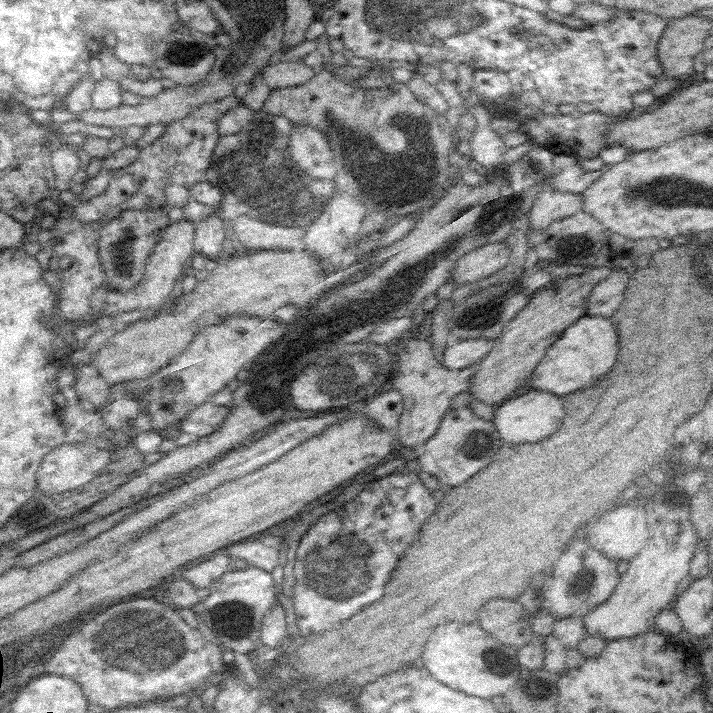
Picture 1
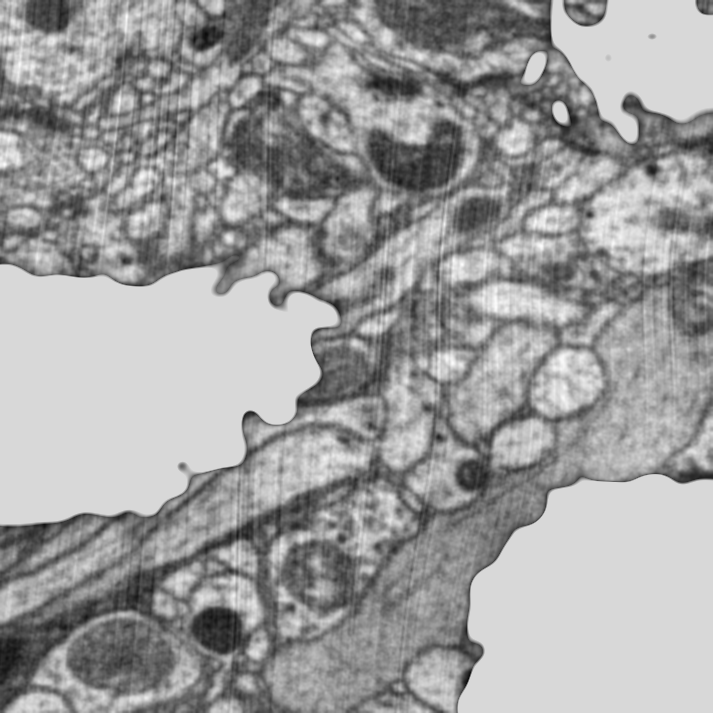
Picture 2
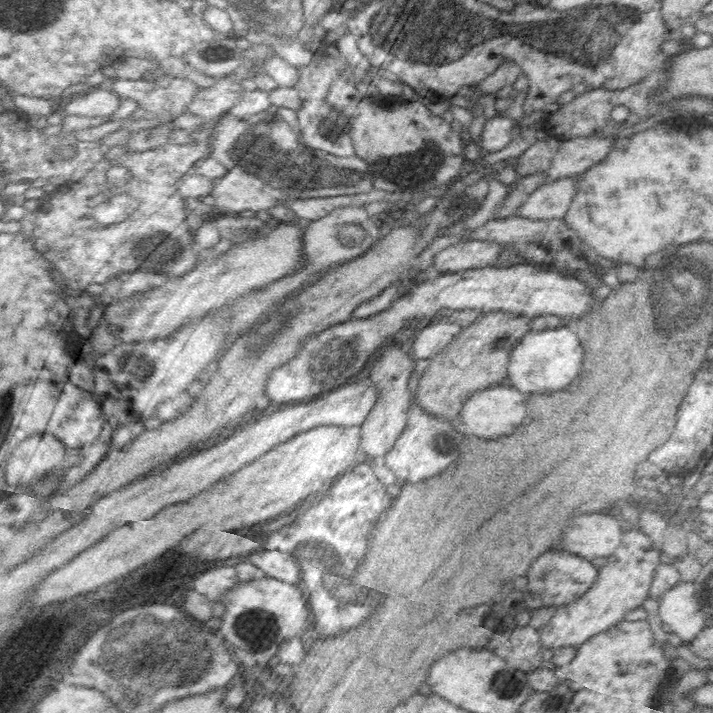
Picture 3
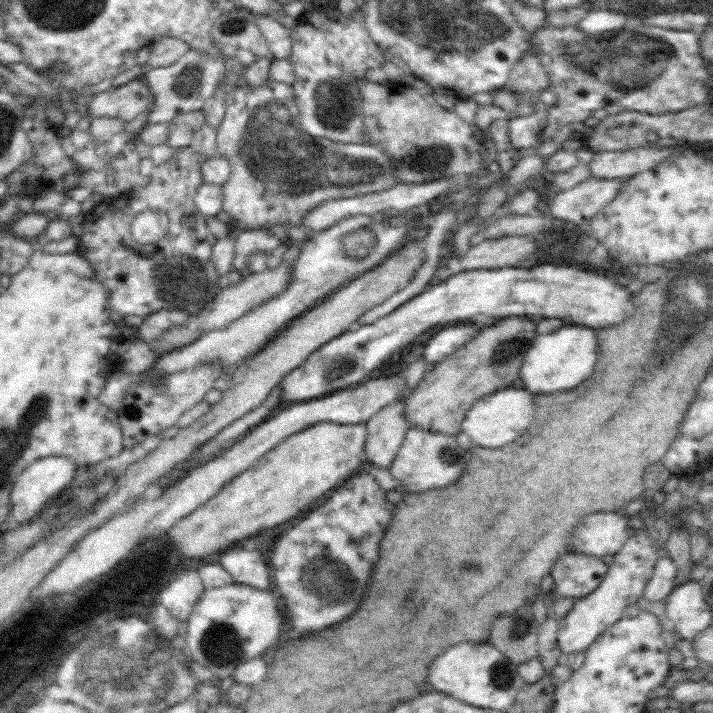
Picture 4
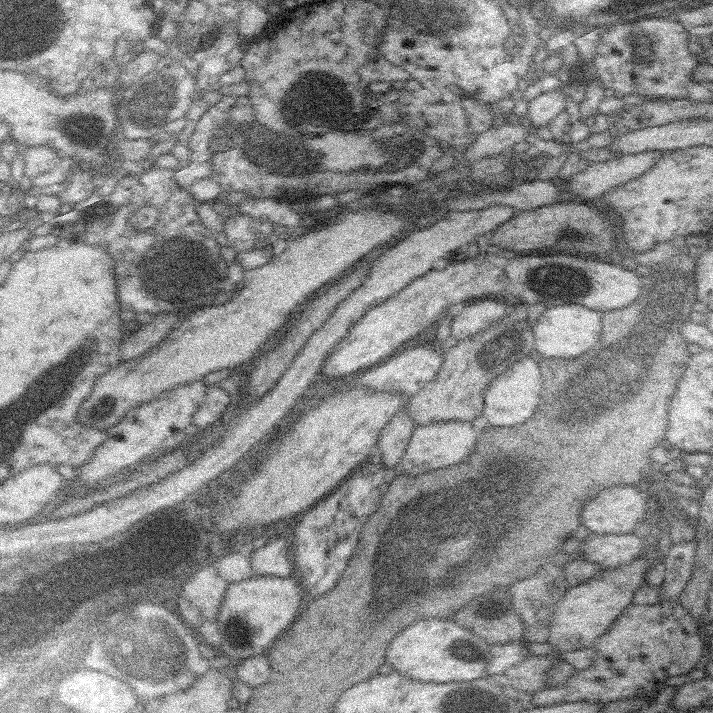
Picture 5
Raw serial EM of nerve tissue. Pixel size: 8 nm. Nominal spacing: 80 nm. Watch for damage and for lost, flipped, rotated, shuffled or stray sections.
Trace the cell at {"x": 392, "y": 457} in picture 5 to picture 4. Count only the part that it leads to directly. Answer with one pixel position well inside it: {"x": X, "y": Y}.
{"x": 385, "y": 432}

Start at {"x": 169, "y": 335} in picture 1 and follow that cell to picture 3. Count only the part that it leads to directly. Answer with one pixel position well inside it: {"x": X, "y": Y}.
{"x": 261, "y": 260}

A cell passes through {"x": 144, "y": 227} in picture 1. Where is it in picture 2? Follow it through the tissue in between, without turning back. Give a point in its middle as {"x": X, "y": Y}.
{"x": 143, "y": 225}

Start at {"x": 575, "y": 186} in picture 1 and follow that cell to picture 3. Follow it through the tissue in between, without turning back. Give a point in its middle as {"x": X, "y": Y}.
{"x": 574, "y": 156}

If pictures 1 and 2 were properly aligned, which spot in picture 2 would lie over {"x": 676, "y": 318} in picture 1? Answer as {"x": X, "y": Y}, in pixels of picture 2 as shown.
{"x": 664, "y": 355}

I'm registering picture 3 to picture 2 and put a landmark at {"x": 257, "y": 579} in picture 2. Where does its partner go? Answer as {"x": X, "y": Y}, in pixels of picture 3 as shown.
{"x": 293, "y": 587}

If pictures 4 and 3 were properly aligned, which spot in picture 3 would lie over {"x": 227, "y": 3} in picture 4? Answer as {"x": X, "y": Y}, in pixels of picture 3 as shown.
{"x": 217, "y": 27}

